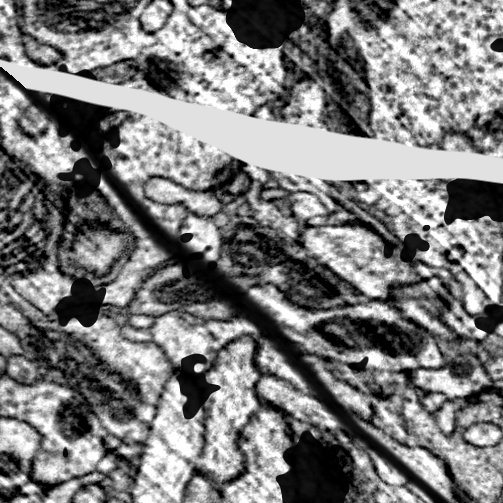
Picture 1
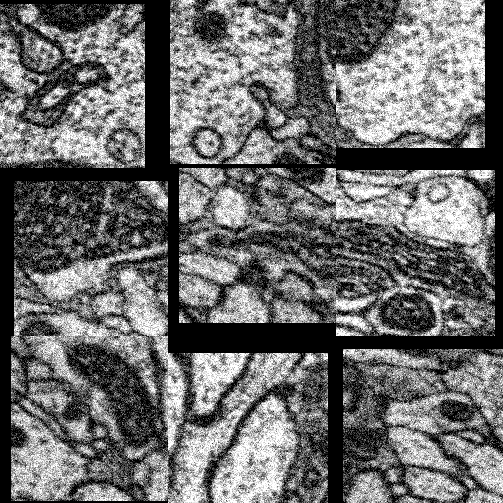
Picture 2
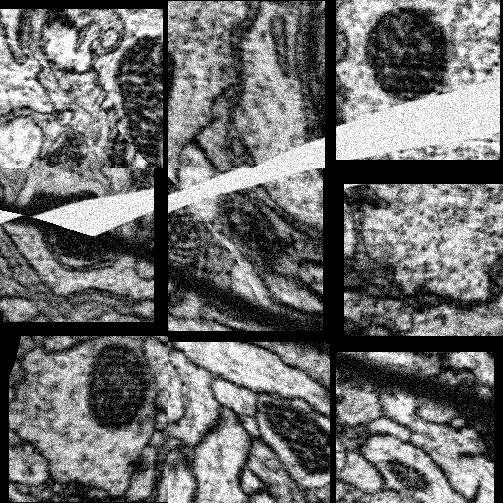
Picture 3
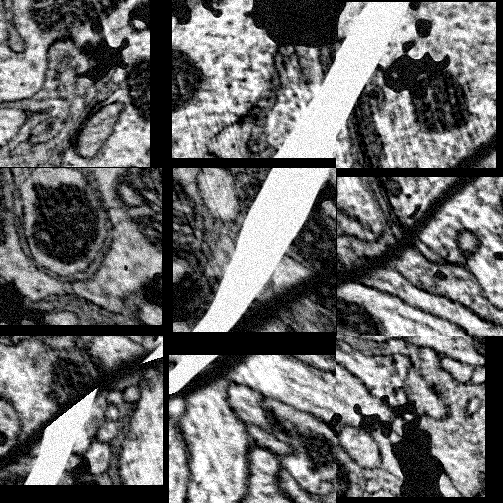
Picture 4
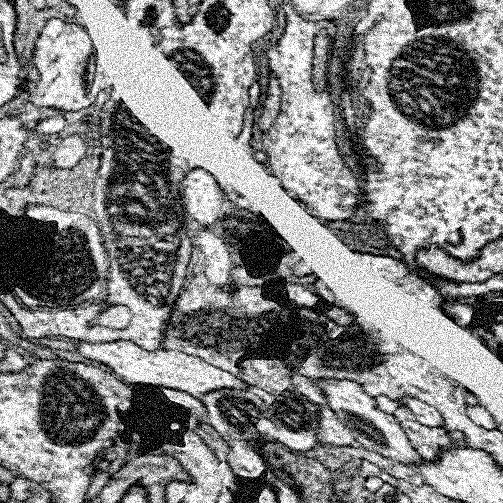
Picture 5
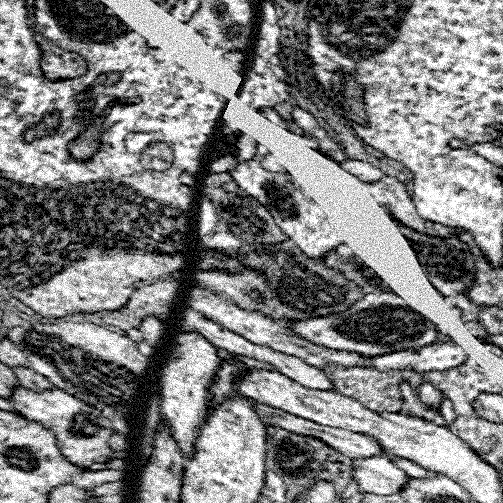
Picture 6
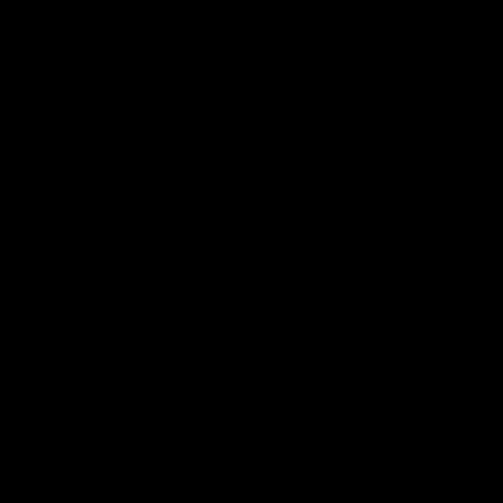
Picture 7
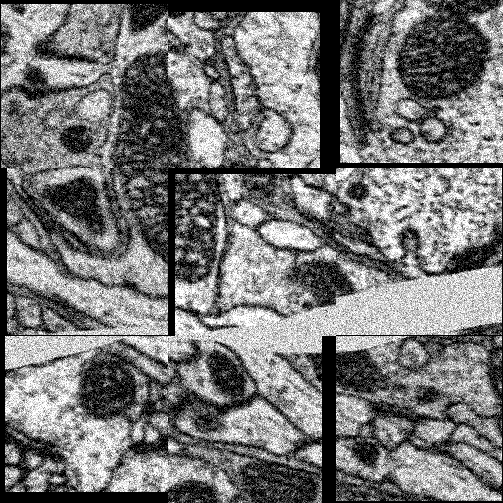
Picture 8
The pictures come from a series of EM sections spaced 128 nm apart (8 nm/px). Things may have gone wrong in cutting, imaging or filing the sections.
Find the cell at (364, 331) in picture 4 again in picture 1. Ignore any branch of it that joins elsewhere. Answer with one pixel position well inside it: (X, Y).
(373, 336)

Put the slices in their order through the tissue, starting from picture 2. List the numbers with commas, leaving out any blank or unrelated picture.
2, 6, 1, 4, 3, 5, 8

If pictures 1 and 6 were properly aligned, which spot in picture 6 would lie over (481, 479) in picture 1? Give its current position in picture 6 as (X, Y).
(482, 454)

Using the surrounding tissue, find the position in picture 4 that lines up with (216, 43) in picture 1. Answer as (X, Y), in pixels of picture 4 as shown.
(218, 40)

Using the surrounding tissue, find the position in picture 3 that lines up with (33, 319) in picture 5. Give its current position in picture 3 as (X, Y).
(67, 278)

